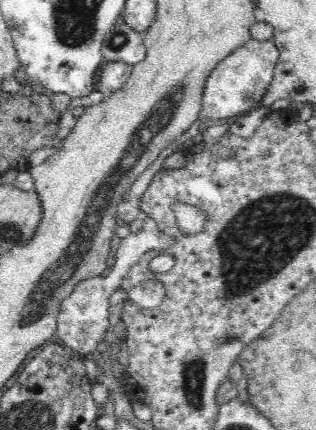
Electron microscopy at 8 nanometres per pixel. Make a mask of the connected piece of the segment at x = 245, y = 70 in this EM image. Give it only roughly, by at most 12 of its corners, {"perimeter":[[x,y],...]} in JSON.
{"perimeter":[[251,38],[211,71],[198,119],[252,108],[279,49]]}

